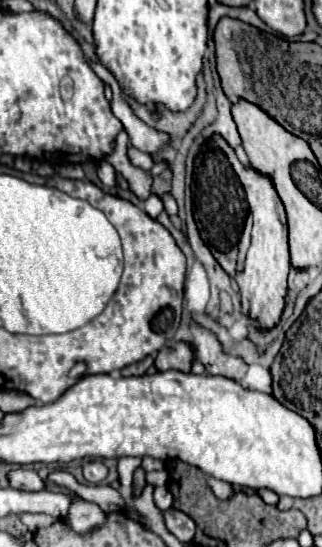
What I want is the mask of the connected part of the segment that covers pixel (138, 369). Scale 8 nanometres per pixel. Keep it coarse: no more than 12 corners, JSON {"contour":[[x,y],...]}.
{"contour":[[148,355],[144,361],[124,367],[120,373],[144,375],[152,365],[154,357]]}

